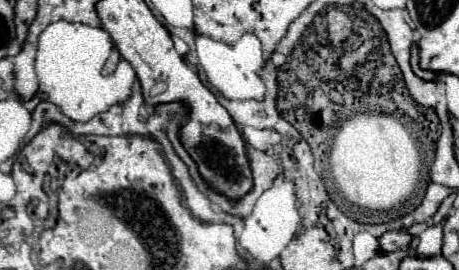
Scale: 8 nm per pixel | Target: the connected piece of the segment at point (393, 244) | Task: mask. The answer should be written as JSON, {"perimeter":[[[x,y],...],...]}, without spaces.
{"perimeter":[[[402,229],[402,231],[384,233],[378,241],[380,241],[380,253],[392,253],[392,251],[398,251],[398,249],[408,251],[408,243],[412,241],[412,237]]]}

